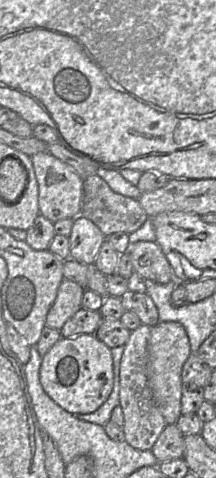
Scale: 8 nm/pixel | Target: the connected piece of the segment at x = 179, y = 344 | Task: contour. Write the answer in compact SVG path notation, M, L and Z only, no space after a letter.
M158 322L151 327L148 341L148 381L154 401L166 424L175 424L181 414L182 368L191 354L190 342L185 328L178 322Z

